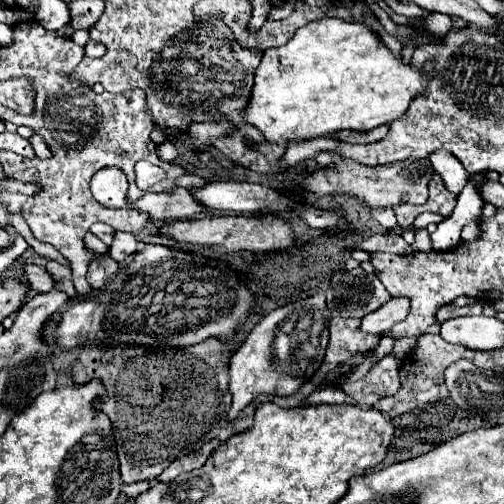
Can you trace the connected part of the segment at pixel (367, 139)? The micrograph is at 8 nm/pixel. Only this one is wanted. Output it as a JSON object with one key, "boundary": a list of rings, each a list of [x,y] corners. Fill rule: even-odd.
{"boundary":[[[379,125],[367,133],[343,133],[339,131],[339,135],[335,135],[339,141],[347,141],[347,143],[375,143],[379,139],[383,139],[389,131],[389,125]]]}

